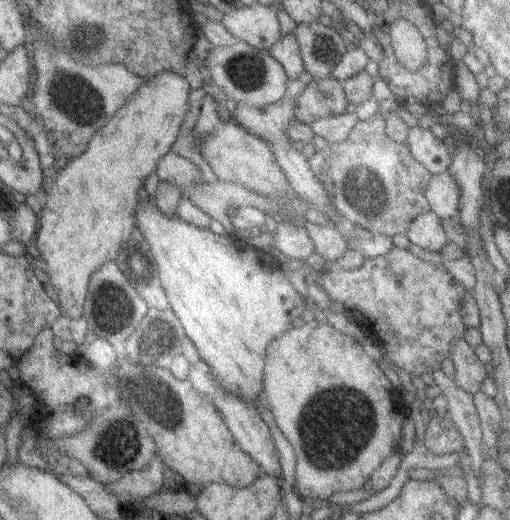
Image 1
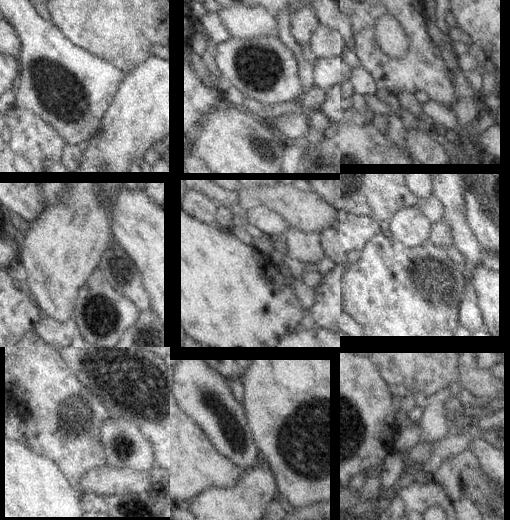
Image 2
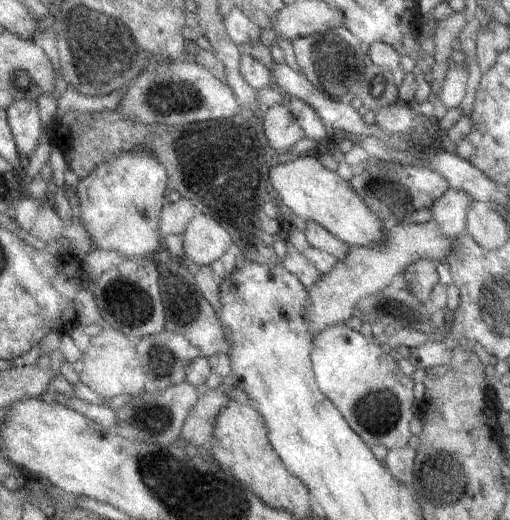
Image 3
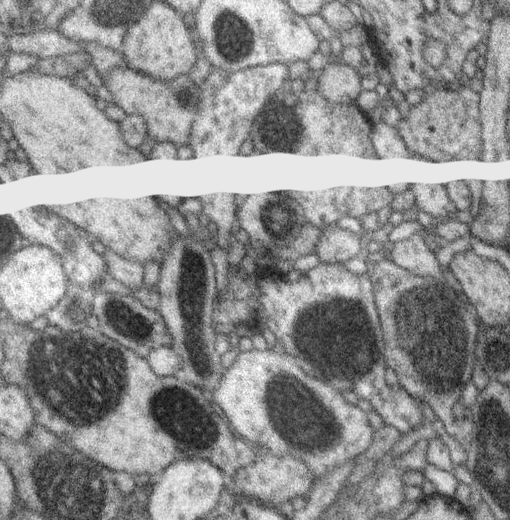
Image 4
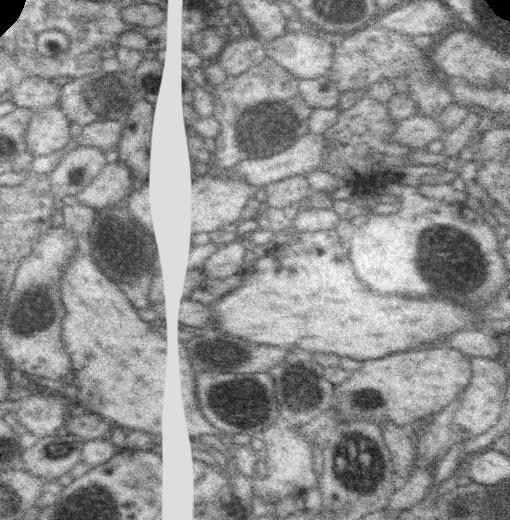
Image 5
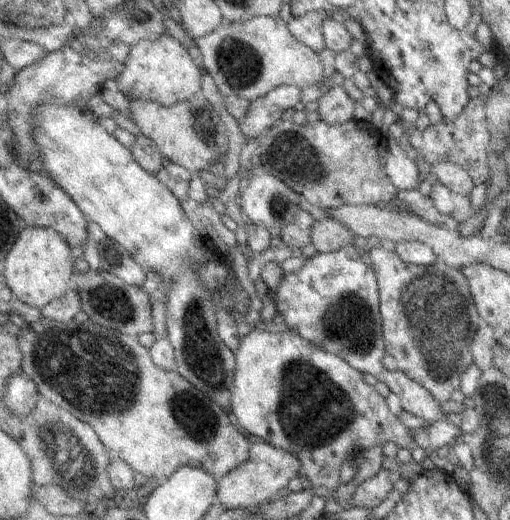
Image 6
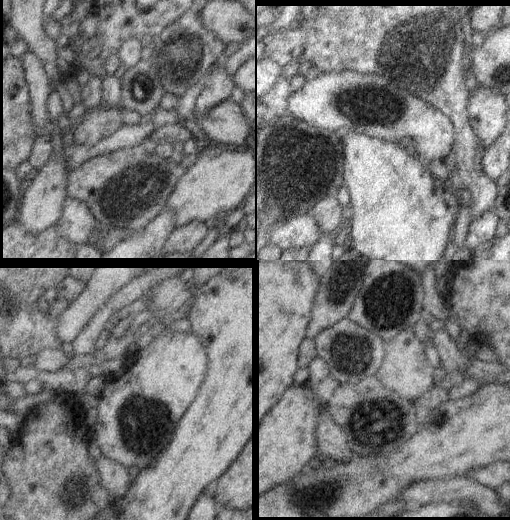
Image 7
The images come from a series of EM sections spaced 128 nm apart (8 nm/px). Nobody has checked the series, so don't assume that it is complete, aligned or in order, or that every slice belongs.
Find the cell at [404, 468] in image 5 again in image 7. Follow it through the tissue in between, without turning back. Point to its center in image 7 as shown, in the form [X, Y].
[329, 439]

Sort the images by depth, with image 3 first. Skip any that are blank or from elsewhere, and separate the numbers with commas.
3, 7, 5, 1, 2, 6, 4

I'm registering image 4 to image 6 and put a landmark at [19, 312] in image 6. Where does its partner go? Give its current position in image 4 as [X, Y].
[20, 324]

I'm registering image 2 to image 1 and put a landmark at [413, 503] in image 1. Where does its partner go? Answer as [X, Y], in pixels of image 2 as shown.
[407, 509]

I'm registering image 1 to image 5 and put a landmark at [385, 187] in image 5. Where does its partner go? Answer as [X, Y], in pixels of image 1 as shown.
[381, 331]

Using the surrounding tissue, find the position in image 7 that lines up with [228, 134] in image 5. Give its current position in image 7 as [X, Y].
[167, 159]

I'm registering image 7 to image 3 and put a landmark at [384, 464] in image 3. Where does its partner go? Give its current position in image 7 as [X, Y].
[121, 471]

